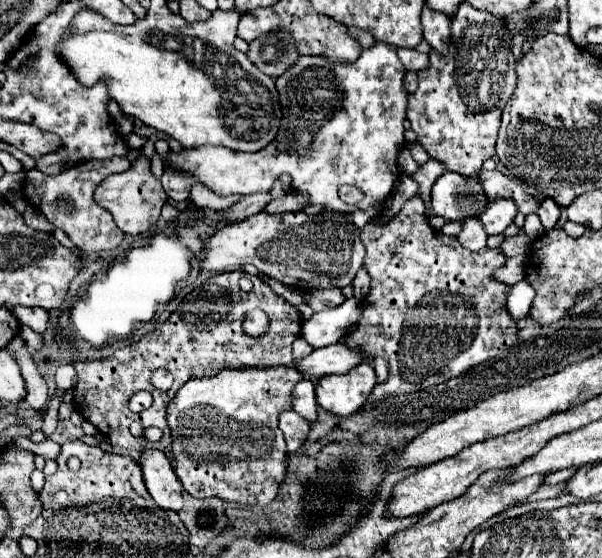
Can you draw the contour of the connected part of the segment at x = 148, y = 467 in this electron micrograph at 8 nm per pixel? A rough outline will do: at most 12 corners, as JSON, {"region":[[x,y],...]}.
{"region":[[143,451],[147,491],[161,509],[183,509],[183,485],[163,451]]}

